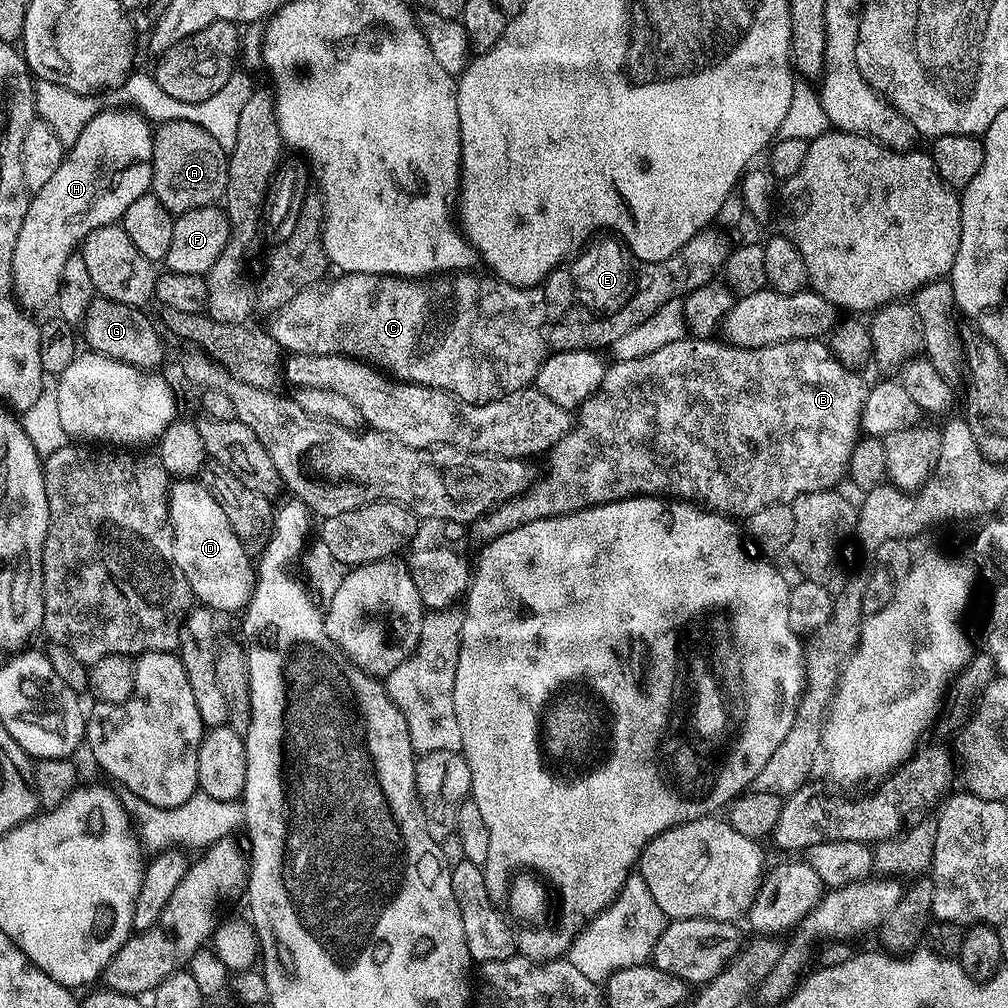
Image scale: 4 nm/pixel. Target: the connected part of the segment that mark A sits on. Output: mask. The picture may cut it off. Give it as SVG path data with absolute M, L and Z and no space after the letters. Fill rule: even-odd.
M171 120L155 129L152 138L152 187L150 192L151 195L158 198L158 202L162 202L162 206L166 206L166 210L179 214L195 208L215 205L223 201L227 185L228 153L222 150L222 146L218 146L218 142L214 142L214 138L210 138L210 134L206 134L206 130L202 130L202 126L185 120Z

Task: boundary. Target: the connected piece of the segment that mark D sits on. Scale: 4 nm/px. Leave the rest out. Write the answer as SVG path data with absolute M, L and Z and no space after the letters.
M196 478L177 479L168 489L168 517L174 538L174 562L186 574L193 597L216 614L239 613L247 608L256 589L254 560L238 542L238 534L230 530L226 513L207 483Z

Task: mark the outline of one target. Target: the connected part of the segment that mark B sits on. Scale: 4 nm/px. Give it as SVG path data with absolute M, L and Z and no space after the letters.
M683 338L662 346L652 354L643 355L642 358L609 363L605 367L598 390L590 394L590 398L586 398L575 413L572 428L552 447L552 451L547 453L548 469L545 470L544 477L536 485L532 484L523 494L504 500L501 504L495 505L491 511L477 516L471 525L472 532L480 542L487 542L526 522L534 522L547 516L564 516L568 512L609 504L615 500L625 500L631 496L679 498L705 510L718 512L722 516L746 518L771 504L791 504L794 498L798 498L798 494L835 489L836 483L840 479L842 481L845 479L848 459L856 441L862 436L861 420L869 385L864 384L860 376L863 375L859 371L842 366L842 362L838 362L838 358L832 356L831 347L820 338L785 340L765 348L736 348L716 338Z

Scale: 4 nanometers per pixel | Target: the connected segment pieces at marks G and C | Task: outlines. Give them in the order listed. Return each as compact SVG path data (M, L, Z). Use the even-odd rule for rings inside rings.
M93 298L82 321L82 340L89 349L120 362L133 364L136 368L156 370L164 360L164 344L147 316L147 311L131 308L122 302Z
M723 231L699 232L682 250L662 262L654 262L643 274L646 304L611 318L598 318L574 303L572 272L555 268L540 284L532 288L510 286L491 274L475 276L475 271L455 274L428 274L423 278L388 276L369 272L345 272L337 280L306 286L290 302L277 308L271 317L270 334L288 354L338 354L353 356L405 384L421 384L449 392L467 404L490 404L499 401L535 381L538 370L554 352L586 352L607 349L622 334L646 322L655 311L706 282L717 279L730 251Z

